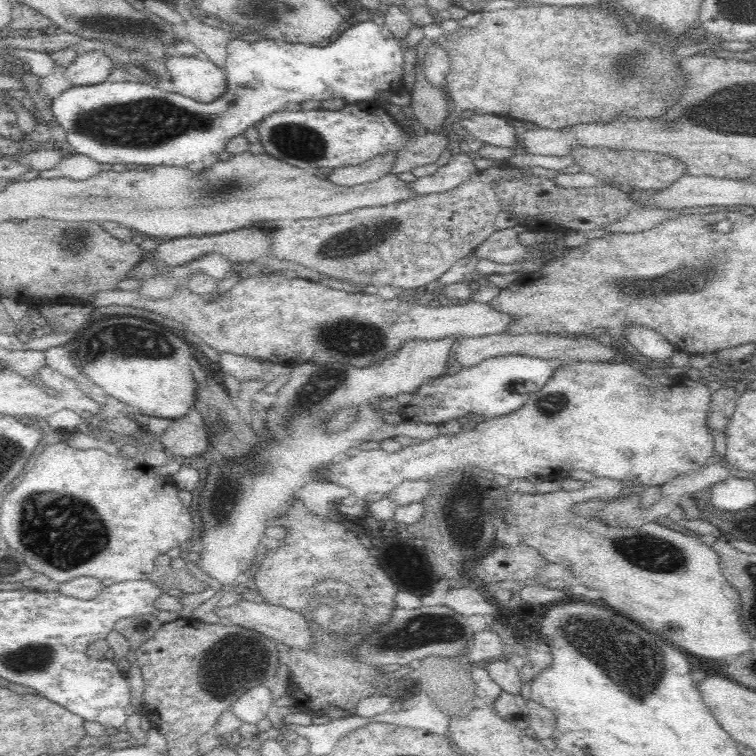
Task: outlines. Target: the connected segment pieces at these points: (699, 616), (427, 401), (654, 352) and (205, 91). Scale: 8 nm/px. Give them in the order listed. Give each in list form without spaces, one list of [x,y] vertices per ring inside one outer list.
[[[597,477],[586,482],[581,489],[572,491],[561,488],[556,492],[539,495],[520,492],[510,496],[510,500],[500,500],[500,506],[506,508],[506,504],[512,504],[512,508],[505,510],[507,527],[518,529],[520,540],[540,551],[542,558],[567,566],[573,577],[582,581],[582,585],[599,591],[601,603],[638,624],[644,624],[656,636],[670,640],[676,648],[718,662],[750,652],[753,638],[743,628],[738,614],[740,597],[722,577],[719,558],[712,546],[704,545],[693,535],[676,532],[654,521],[648,525],[631,522],[622,527],[606,526],[593,518],[576,516],[569,509],[573,504],[591,498],[616,498],[626,484],[613,478]]]
[[[517,355],[490,358],[484,360],[479,366],[463,368],[462,371],[453,376],[443,375],[438,376],[438,378],[430,378],[426,384],[422,384],[418,388],[418,392],[412,394],[413,399],[406,406],[401,406],[401,416],[406,420],[436,424],[438,426],[448,420],[458,419],[460,416],[465,415],[471,417],[471,415],[479,414],[486,418],[501,417],[518,410],[532,393],[544,388],[546,382],[554,376],[554,373],[562,369],[566,364],[568,364],[567,360],[562,359],[545,360]]]
[[[629,327],[627,330],[630,332],[625,332],[624,337],[636,347],[640,355],[650,361],[668,361],[676,351],[673,344],[648,328]]]
[[[168,55],[162,59],[175,93],[198,102],[210,102],[225,91],[226,72],[210,59],[194,55]]]

